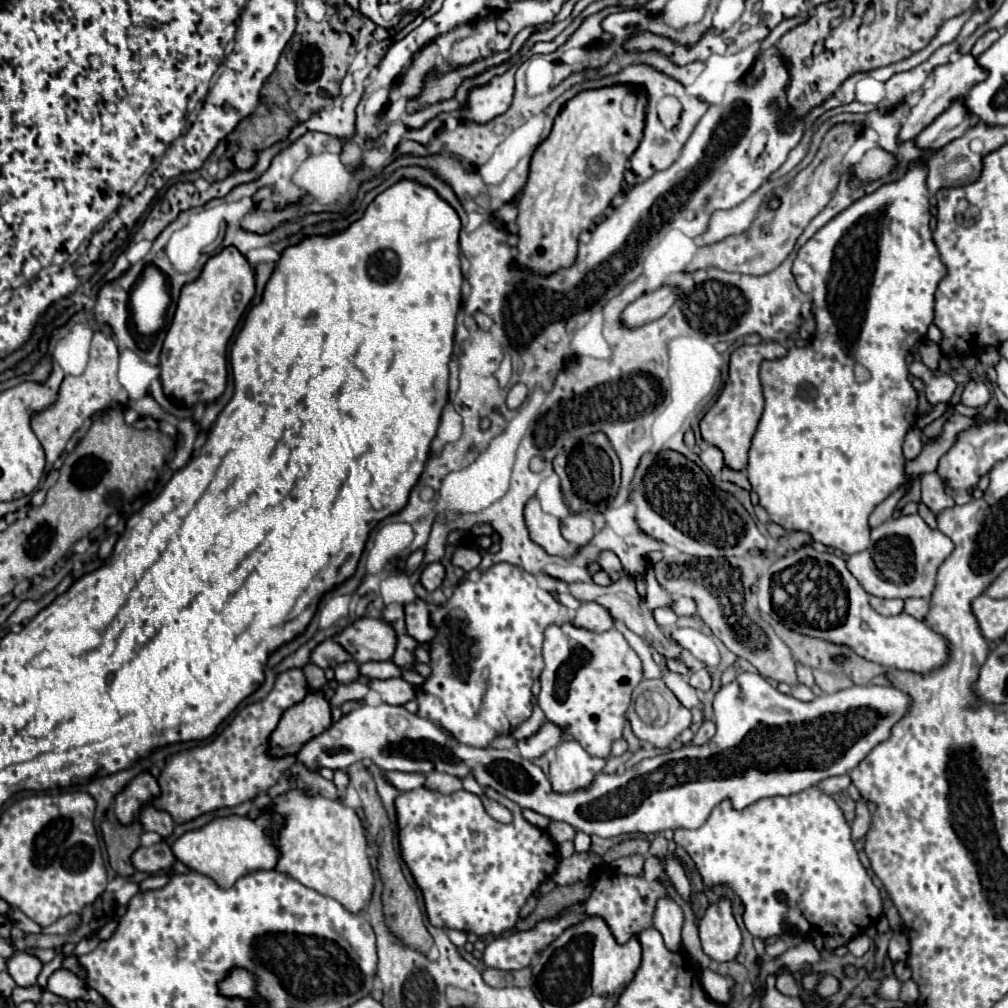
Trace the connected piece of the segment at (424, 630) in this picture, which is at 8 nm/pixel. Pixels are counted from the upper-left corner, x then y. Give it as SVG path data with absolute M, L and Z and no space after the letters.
M415 599L405 605L405 621L407 621L407 633L417 643L429 643L435 637L435 629L429 623L429 609L423 599Z

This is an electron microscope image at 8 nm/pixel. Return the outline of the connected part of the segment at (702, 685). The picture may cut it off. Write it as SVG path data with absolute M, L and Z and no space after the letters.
M699 669L699 671L695 671L695 673L691 675L689 683L691 683L695 689L699 689L699 691L709 691L709 687L711 687L711 673L709 673L707 669Z

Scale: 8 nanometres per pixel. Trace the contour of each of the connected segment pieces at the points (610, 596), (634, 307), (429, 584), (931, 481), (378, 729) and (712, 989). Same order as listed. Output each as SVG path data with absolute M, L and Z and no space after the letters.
M647 573L647 593L645 593L645 597L641 597L637 593L635 581L631 577L623 577L617 583L611 583L607 587L597 585L593 581L589 581L589 583L569 583L569 591L581 603L585 603L585 601L601 603L603 607L607 607L611 611L611 615L615 619L621 619L631 631L635 631L643 639L645 639L645 633L651 631L651 611L655 609L655 605L669 605L669 609L671 609L671 597L665 595L665 591L659 587L659 583L655 583L655 575L651 575L651 573Z
M661 287L653 293L645 293L637 301L625 307L625 311L621 313L621 323L623 327L629 329L647 325L663 317L669 311L673 301L675 301L675 287Z
M429 563L425 565L423 573L421 573L421 585L427 589L427 591L435 591L441 587L445 579L445 569L441 563Z
M925 473L921 477L921 499L923 503L933 511L939 513L947 507L953 507L955 501L951 495L947 495L943 481L939 479L937 473Z
M739 673L729 685L717 691L713 701L713 721L717 723L717 733L705 745L683 745L681 749L667 751L665 755L649 757L627 769L623 775L607 775L597 773L589 787L557 793L551 789L551 781L547 775L531 763L523 759L519 753L509 749L477 749L463 745L449 735L445 735L437 725L429 719L417 717L409 713L405 707L397 705L361 705L349 713L345 713L339 721L335 721L327 731L309 739L297 753L299 763L303 763L311 773L321 769L345 769L357 761L371 759L383 771L407 771L407 773L429 773L429 771L445 771L455 777L465 777L469 773L475 775L481 787L493 787L501 795L509 797L521 807L529 807L539 815L545 815L553 821L565 821L575 829L587 835L599 837L617 837L625 833L663 833L667 829L697 829L701 827L715 805L723 799L731 799L733 809L745 809L759 799L775 797L775 795L793 795L807 787L817 785L819 781L845 775L859 765L859 761L887 735L891 727L907 713L911 699L903 695L895 687L879 687L879 685L863 685L849 687L843 691L835 691L831 695L815 697L805 703L795 699L793 695L779 693L765 677L759 673Z
M705 969L701 973L701 983L705 993L717 1001L719 1005L729 1005L731 999L731 987L733 987L733 979L731 977L723 977L711 969Z

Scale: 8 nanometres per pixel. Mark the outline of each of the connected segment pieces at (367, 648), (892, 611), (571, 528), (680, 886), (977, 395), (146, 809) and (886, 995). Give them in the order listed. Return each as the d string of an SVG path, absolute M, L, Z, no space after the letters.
M359 617L355 623L347 625L333 637L357 663L365 661L391 661L391 651L395 651L395 631L383 623L383 619L371 619L371 617Z
M871 595L869 603L881 615L899 615L903 611L903 599L881 599Z
M569 513L561 519L561 533L573 545L585 545L595 535L593 521L583 513Z
M665 857L665 871L667 871L675 891L691 905L691 885L689 885L689 877L685 875L683 865L677 863L673 857Z
M969 381L967 383L967 387L963 391L963 397L961 397L963 405L977 409L977 407L987 405L989 401L991 401L991 393L989 393L985 383L981 383L981 381Z
M145 803L145 805L141 807L139 819L141 819L141 823L143 823L143 829L155 831L155 833L159 833L163 839L173 833L173 825L175 825L175 823L173 823L171 815L169 815L167 811L155 809L151 803Z
M887 977L881 981L881 987L877 993L883 999L899 999L899 989L901 989L901 983L897 981L897 977Z

